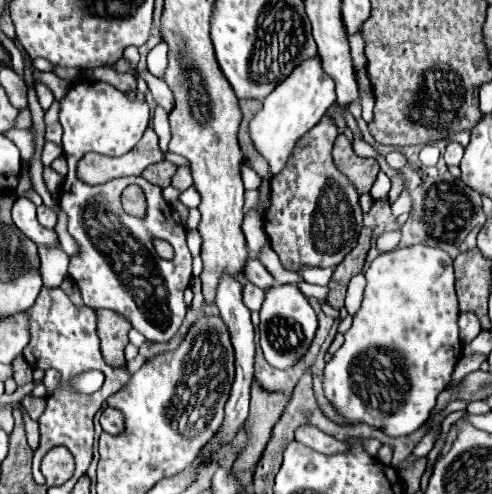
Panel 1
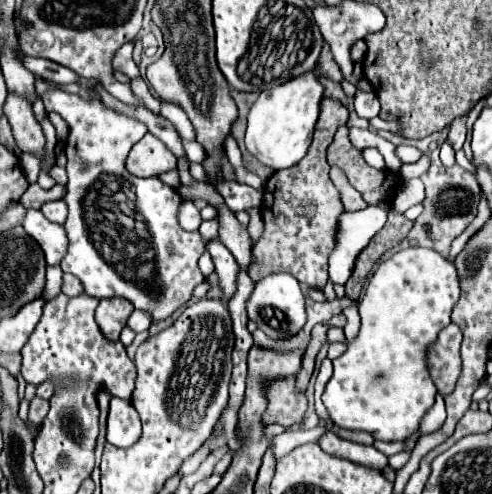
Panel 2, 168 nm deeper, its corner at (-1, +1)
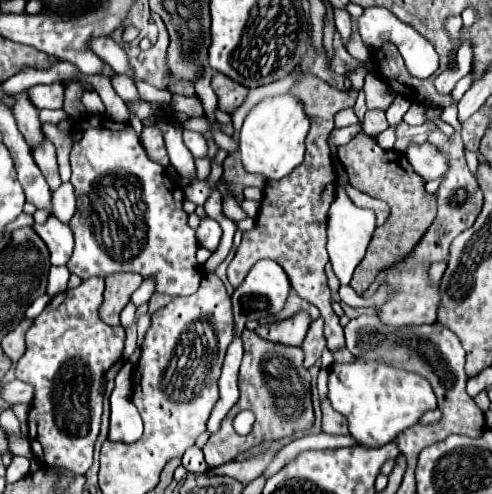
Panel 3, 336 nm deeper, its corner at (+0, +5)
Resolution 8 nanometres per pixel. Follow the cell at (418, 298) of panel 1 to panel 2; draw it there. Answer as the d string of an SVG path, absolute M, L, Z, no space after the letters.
M409 247L377 263L359 301L361 331L355 341L347 341L347 351L333 359L333 377L323 391L323 403L337 427L361 429L381 441L403 441L419 429L423 415L433 407L437 395L437 387L427 371L427 349L435 343L439 331L451 323L451 309L459 295L455 265L437 251Z

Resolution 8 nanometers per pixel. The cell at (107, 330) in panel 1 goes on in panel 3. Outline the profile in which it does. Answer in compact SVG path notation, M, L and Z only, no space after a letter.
M122 273L122 275L110 275L106 277L106 291L104 291L104 303L100 307L100 317L108 325L120 323L120 311L130 301L130 295L136 291L136 287L142 283L140 275L134 273Z

